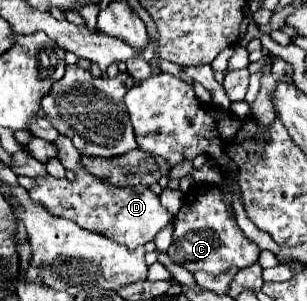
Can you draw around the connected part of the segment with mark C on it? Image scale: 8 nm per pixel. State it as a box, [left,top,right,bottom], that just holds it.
[168,187,260,275]

